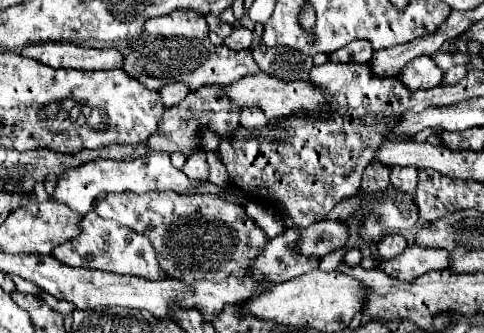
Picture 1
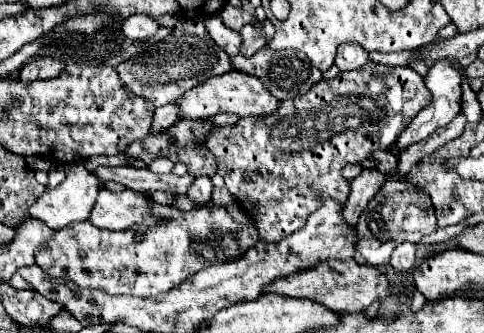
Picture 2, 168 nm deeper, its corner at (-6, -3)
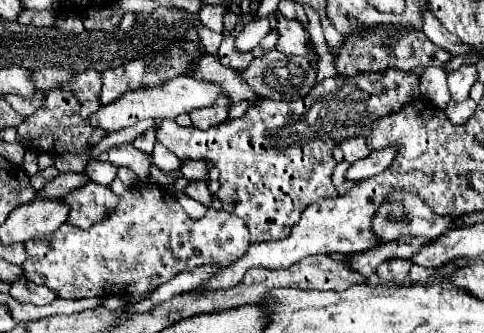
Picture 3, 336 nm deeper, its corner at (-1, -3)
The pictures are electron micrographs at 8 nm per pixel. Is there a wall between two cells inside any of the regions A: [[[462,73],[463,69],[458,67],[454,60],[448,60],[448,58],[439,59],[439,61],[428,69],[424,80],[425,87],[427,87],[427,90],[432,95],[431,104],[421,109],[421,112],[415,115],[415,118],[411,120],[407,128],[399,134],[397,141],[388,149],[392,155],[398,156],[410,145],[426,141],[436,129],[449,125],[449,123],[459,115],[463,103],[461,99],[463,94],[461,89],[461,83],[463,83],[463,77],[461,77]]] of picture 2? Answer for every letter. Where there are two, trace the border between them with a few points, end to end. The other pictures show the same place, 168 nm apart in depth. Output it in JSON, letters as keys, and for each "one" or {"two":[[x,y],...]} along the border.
{"A":"one"}

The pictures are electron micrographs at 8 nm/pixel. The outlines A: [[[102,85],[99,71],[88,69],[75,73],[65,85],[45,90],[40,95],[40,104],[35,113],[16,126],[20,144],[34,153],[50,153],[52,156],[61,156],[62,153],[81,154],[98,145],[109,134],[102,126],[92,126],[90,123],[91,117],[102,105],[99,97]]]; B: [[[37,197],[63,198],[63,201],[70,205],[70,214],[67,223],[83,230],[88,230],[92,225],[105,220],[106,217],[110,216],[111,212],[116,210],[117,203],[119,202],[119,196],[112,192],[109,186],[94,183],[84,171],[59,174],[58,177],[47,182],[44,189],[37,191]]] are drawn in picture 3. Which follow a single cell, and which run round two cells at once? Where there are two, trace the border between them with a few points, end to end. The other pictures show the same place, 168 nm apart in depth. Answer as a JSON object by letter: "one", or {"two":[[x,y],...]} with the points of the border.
{"A":"one","B":{"two":[[91,181],[81,187],[76,187],[62,197]]}}

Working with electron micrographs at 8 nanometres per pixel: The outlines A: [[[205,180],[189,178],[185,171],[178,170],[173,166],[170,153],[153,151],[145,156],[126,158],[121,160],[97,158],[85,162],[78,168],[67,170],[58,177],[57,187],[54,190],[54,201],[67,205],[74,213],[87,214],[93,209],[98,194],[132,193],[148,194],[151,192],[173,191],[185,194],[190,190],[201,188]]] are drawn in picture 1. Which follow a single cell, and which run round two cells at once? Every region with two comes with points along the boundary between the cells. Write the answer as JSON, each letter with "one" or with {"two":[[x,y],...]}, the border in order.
{"A":"one"}

